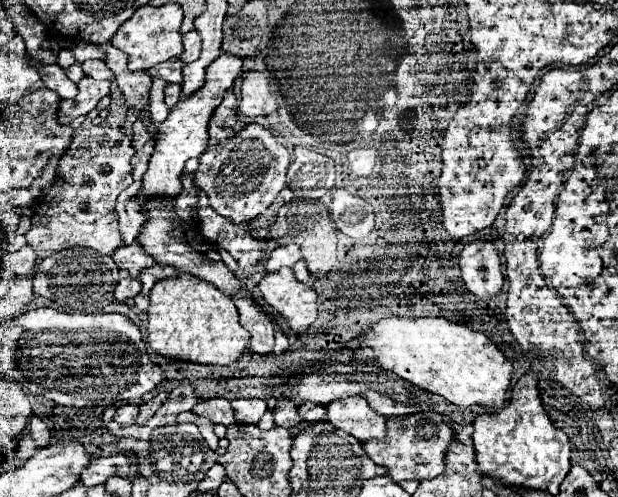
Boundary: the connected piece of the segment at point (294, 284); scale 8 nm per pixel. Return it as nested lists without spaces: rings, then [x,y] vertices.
[[[292,269],[268,273],[258,283],[262,297],[290,325],[294,333],[304,333],[318,317],[316,291],[300,283]]]

